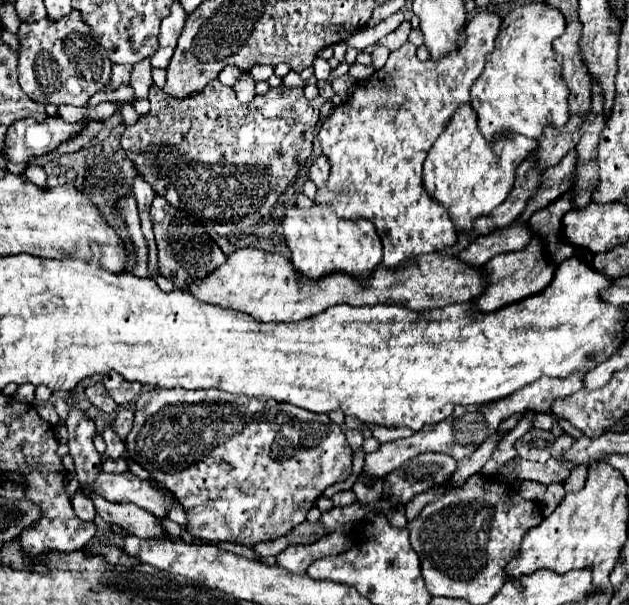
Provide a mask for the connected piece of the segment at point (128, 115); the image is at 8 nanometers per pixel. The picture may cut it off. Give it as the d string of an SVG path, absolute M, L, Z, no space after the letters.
M133 101L123 103L120 111L123 118L123 124L125 126L133 125L139 119L139 115L133 107Z

